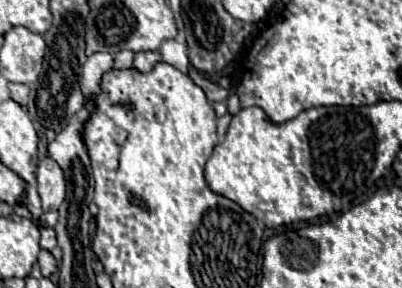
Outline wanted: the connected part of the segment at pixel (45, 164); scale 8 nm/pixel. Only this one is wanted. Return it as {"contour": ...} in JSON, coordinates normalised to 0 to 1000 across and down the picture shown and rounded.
{"contour":[[[104,549],[90,590],[95,618],[95,674],[104,688],[104,729],[139,729],[164,681],[164,632],[159,632],[159,597],[129,549]]]}

